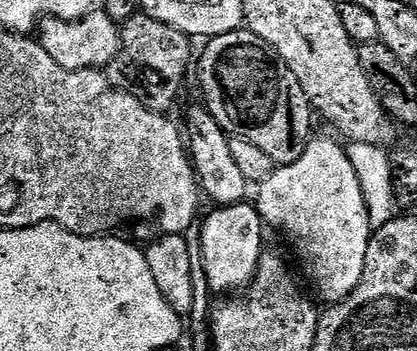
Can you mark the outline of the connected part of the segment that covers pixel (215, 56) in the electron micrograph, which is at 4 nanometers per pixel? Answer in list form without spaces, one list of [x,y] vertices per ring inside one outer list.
[[[247,28],[207,39],[203,46],[204,51],[198,54],[203,101],[225,134],[250,140],[274,164],[289,166],[298,160],[314,134],[314,111],[294,72],[286,68],[272,47]]]

